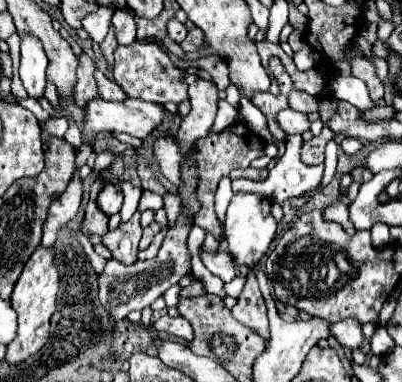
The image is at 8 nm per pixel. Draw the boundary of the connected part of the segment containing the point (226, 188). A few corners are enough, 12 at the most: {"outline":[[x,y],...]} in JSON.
{"outline":[[225,176],[215,194],[215,212],[223,226],[223,214],[233,198],[231,180]]}

